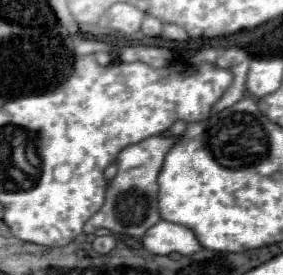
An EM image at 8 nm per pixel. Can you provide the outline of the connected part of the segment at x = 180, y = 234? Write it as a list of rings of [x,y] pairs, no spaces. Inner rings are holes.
[[[159,221],[157,225],[153,225],[145,233],[141,243],[153,255],[181,253],[189,257],[201,249],[201,243],[199,239],[195,239],[193,231],[187,231],[187,227],[179,227],[177,223],[167,223],[167,221]]]

